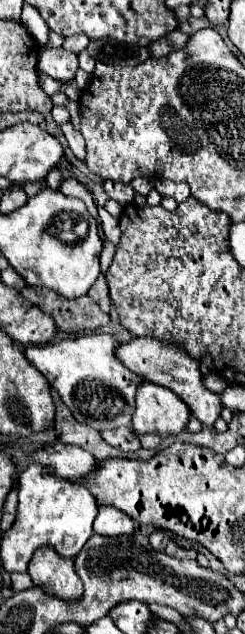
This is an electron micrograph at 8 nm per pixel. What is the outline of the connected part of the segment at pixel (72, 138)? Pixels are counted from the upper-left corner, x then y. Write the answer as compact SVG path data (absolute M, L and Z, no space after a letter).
M63 122L63 124L61 124L61 132L65 134L71 152L73 152L79 160L85 160L85 142L83 142L83 136L73 128L73 124L71 124L71 122Z

